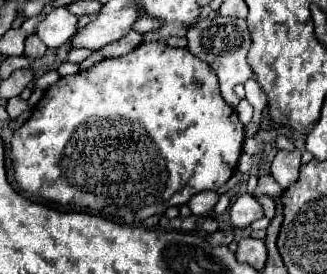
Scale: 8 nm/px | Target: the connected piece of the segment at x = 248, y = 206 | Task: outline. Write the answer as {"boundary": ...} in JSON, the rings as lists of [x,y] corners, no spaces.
{"boundary":[[[239,195],[237,201],[231,205],[231,225],[245,229],[249,227],[255,219],[263,217],[263,209],[259,201],[253,195]]]}

